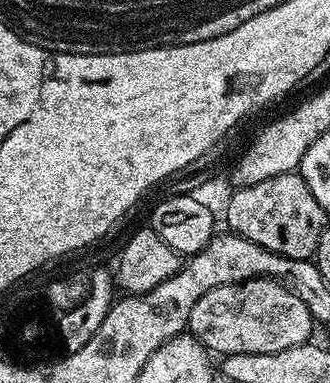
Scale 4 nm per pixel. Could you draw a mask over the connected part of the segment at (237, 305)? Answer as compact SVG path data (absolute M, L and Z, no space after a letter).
M249 278L230 286L210 288L196 300L188 323L189 333L218 356L284 352L284 348L311 341L314 329L314 317L304 308L304 300L275 278Z

